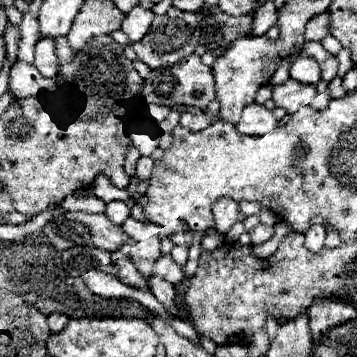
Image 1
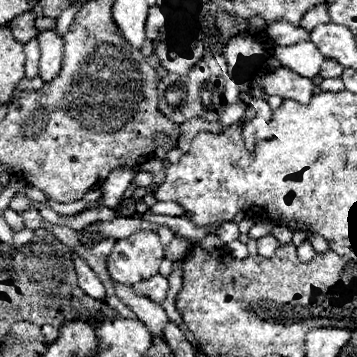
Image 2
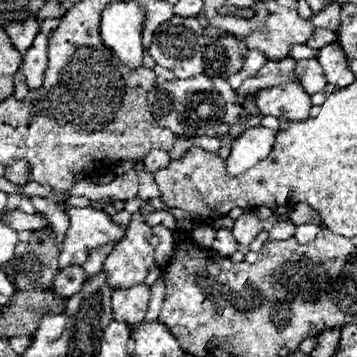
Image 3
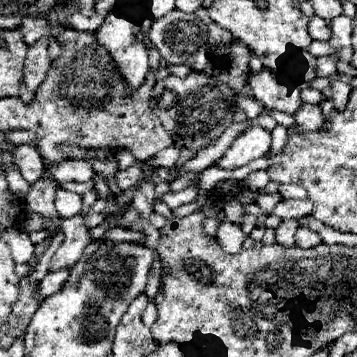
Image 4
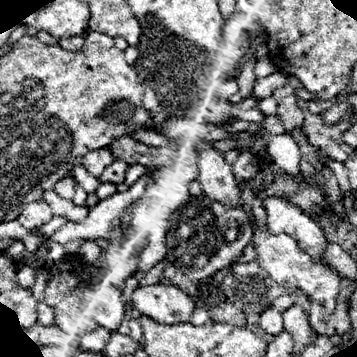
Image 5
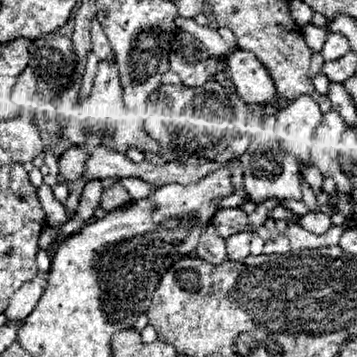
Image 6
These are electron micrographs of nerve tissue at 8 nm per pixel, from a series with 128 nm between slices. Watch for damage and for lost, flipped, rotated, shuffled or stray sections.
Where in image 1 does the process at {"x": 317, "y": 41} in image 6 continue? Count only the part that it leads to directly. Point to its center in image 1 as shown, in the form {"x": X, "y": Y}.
{"x": 319, "y": 28}

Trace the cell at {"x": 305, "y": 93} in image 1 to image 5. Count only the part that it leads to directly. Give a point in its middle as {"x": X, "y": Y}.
{"x": 165, "y": 303}

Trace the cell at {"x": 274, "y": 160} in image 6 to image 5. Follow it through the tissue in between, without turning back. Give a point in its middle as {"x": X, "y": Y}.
{"x": 104, "y": 212}

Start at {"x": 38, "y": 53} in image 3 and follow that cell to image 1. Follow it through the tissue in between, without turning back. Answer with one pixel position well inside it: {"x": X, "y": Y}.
{"x": 46, "y": 61}

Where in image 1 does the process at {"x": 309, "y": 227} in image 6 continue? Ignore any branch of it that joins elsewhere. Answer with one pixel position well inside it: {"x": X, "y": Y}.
{"x": 315, "y": 239}

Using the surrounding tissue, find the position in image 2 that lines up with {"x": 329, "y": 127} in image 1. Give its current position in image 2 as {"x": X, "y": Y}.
{"x": 316, "y": 124}

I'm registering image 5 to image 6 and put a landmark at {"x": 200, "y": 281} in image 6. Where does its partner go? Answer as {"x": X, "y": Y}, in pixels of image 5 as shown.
{"x": 103, "y": 109}

